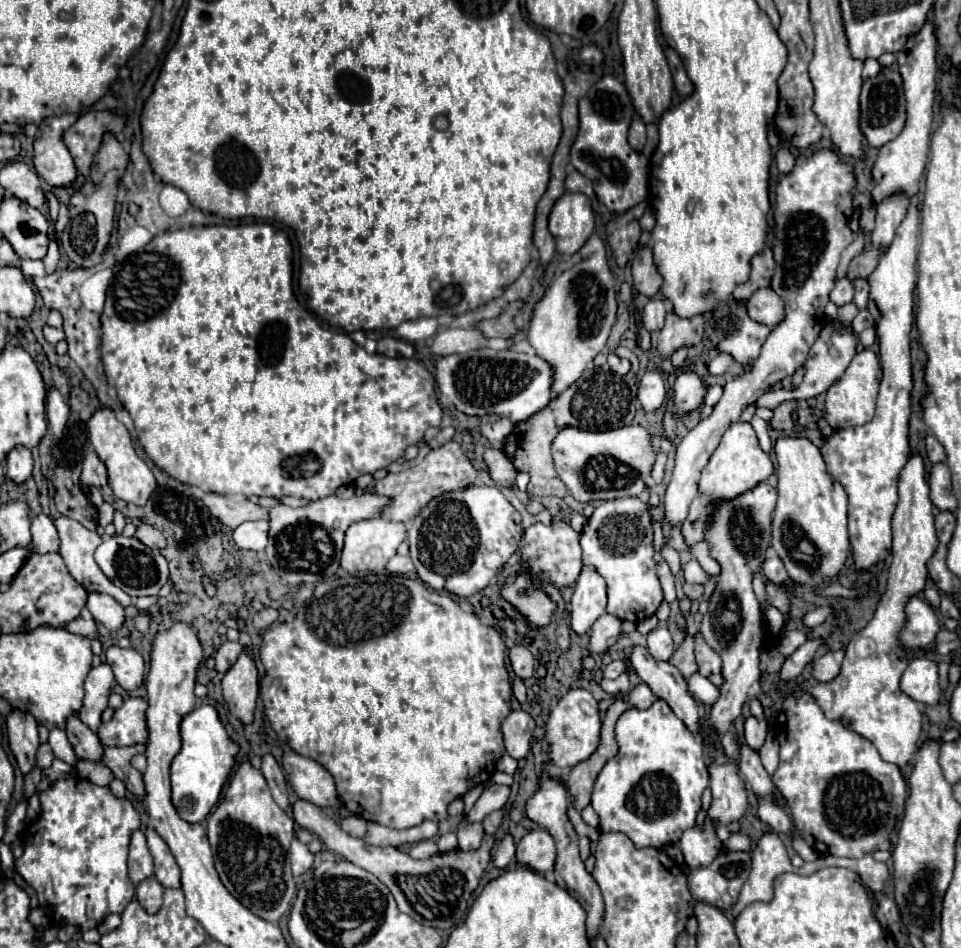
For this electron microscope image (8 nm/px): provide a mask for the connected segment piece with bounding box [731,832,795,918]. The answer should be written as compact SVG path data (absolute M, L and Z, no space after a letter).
M775 832L763 834L751 852L751 872L739 892L735 906L731 908L733 918L737 918L741 910L755 900L771 900L773 880L777 878L777 874L793 870L795 868L787 856L787 848L781 838Z

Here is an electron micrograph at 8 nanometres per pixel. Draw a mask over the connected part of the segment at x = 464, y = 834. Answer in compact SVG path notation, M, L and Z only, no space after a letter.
M465 818L457 824L457 838L461 850L477 850L483 838L483 826L479 822L467 822Z

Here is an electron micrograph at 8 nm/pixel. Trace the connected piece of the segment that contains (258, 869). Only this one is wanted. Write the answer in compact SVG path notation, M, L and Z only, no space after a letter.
M247 758L235 770L223 800L207 820L207 836L223 886L243 906L267 922L279 922L279 918L291 908L291 902L297 894L289 866L289 842L293 836L293 826L293 818L279 810L271 798L271 790L261 770L253 768Z

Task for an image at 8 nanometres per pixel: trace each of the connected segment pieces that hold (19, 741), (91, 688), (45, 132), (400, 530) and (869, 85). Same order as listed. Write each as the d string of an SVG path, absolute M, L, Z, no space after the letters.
M13 710L7 716L7 738L9 738L9 748L13 756L17 758L17 764L23 774L29 774L37 762L35 754L39 748L39 736L37 736L37 722L31 718L31 714Z
M109 664L93 668L85 680L85 700L79 718L83 718L83 722L91 726L93 732L97 732L101 724L101 712L107 708L107 698L111 694L113 682L115 678Z
M79 114L45 118L39 124L39 138L33 142L33 166L49 186L71 186L77 178L75 162L63 144L63 134L77 122Z
M373 518L373 520L361 520L349 526L344 538L344 546L340 557L340 565L349 572L383 572L389 558L395 556L397 546L407 538L407 526L403 522L391 522L385 518Z
M895 66L883 68L875 78L865 80L861 86L859 128L871 148L881 148L883 144L891 142L891 138L899 136L899 130L903 130L903 118L905 118L903 80L899 78L899 72L895 70Z

